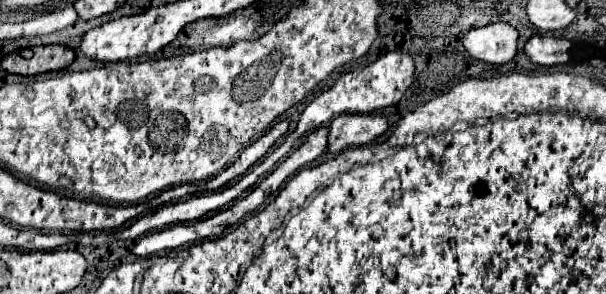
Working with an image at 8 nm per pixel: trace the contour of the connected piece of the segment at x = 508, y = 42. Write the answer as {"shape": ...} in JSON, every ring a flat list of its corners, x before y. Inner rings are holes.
{"shape":[[493,23,469,31,463,39,467,53,485,63,507,63,517,53,517,31,509,23]]}

